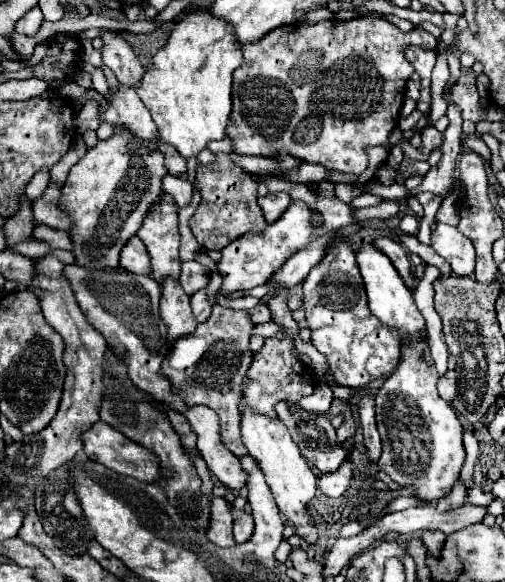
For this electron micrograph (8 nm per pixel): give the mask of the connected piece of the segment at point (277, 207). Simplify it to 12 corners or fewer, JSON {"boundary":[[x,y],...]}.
{"boundary":[[288,193],[258,199],[266,221],[276,221],[292,203]]}

